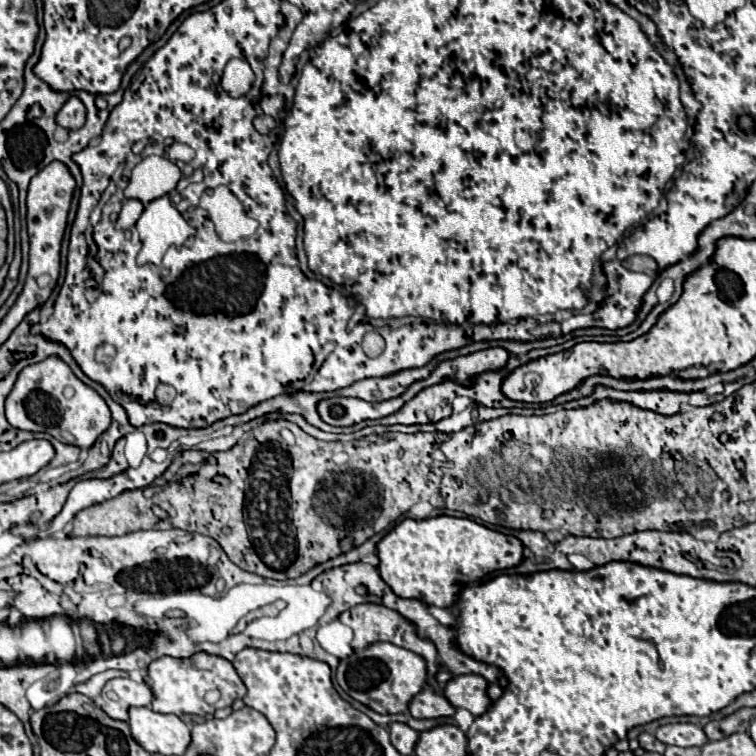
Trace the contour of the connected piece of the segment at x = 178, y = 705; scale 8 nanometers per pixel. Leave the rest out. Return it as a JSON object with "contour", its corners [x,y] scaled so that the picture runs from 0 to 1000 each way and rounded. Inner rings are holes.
{"contour":[[[259,865],[254,870],[212,870],[196,881],[196,894],[201,899],[201,913],[204,913],[204,929],[201,939],[214,942],[214,944],[259,944],[259,947],[272,947],[280,944],[283,939],[307,934],[310,926],[323,923],[325,907],[320,907],[320,899],[315,897],[310,881],[288,868],[275,868],[275,865]],[[275,913],[291,913],[294,923],[286,931],[275,931],[270,926],[270,918]]]}

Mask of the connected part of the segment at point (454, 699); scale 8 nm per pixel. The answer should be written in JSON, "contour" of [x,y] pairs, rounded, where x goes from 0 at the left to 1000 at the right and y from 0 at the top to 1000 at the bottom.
{"contour":[[[627,892],[598,897],[587,910],[587,921],[601,937],[614,937],[627,950],[638,947],[651,931],[646,921],[646,902],[638,894]]]}

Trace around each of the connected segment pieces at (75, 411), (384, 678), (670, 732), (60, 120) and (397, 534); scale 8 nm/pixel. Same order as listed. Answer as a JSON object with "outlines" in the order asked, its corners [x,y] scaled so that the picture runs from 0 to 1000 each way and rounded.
{"outlines":[[[[61,474],[50,481],[34,484],[34,489],[24,495],[19,516],[8,526],[8,553],[19,566],[37,571],[61,571],[77,585],[108,595],[122,593],[130,577],[138,574],[148,561],[140,532],[119,511],[103,503],[79,474]]],[[[497,849],[484,860],[468,862],[463,870],[450,873],[444,886],[444,902],[450,910],[474,926],[476,931],[492,937],[500,944],[534,944],[542,937],[542,926],[556,918],[563,907],[563,876],[558,868],[521,854],[516,849]]],[[[913,955],[905,958],[881,958],[873,960],[868,966],[868,976],[873,981],[878,981],[881,987],[899,987],[899,989],[910,989],[910,987],[931,987],[937,981],[934,968]]],[[[93,127],[79,148],[74,151],[74,161],[78,167],[90,172],[107,169],[114,159],[114,143],[103,127]]],[[[577,683],[563,688],[540,685],[500,717],[500,738],[503,738],[500,757],[505,767],[519,778],[519,783],[529,791],[548,791],[558,794],[566,802],[598,804],[608,791],[608,780],[619,772],[627,772],[630,765],[638,765],[651,754],[672,754],[688,749],[693,741],[690,730],[693,722],[690,717],[685,717],[683,709],[669,709],[664,704],[648,701],[622,685],[595,685],[595,683]]]]}

